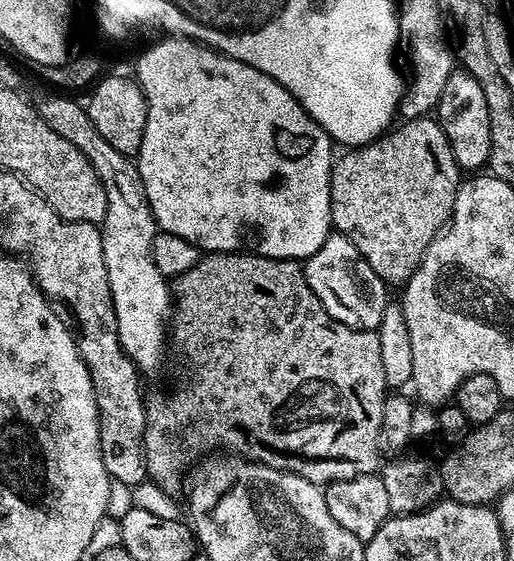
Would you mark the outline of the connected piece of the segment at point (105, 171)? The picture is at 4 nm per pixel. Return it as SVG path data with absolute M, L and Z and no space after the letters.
M51 94L48 100L38 101L37 111L40 118L51 127L65 142L73 142L85 158L93 166L101 186L105 190L107 209L101 225L103 249L105 250L105 270L109 278L109 290L113 294L113 310L117 318L117 334L123 347L123 353L135 363L140 373L155 372L163 364L163 343L169 340L168 320L173 312L173 288L168 277L157 270L157 262L153 262L153 238L157 231L155 215L147 201L145 186L141 182L138 163L132 157L121 154L121 150L113 150L101 134L93 126L86 107L82 103L70 100L67 94Z

